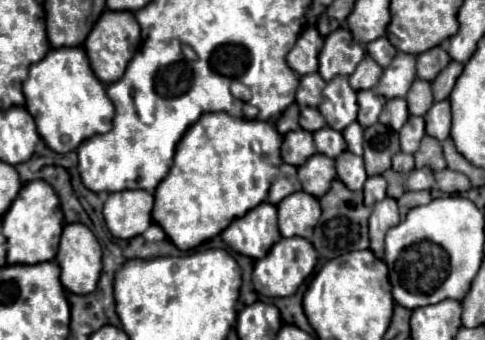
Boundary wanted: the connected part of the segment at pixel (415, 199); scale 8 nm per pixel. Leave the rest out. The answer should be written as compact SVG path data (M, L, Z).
M422 190L422 192L406 192L400 200L398 200L398 206L400 206L400 214L406 214L408 210L412 210L414 206L422 206L422 204L430 204L432 202L432 196L428 190Z

